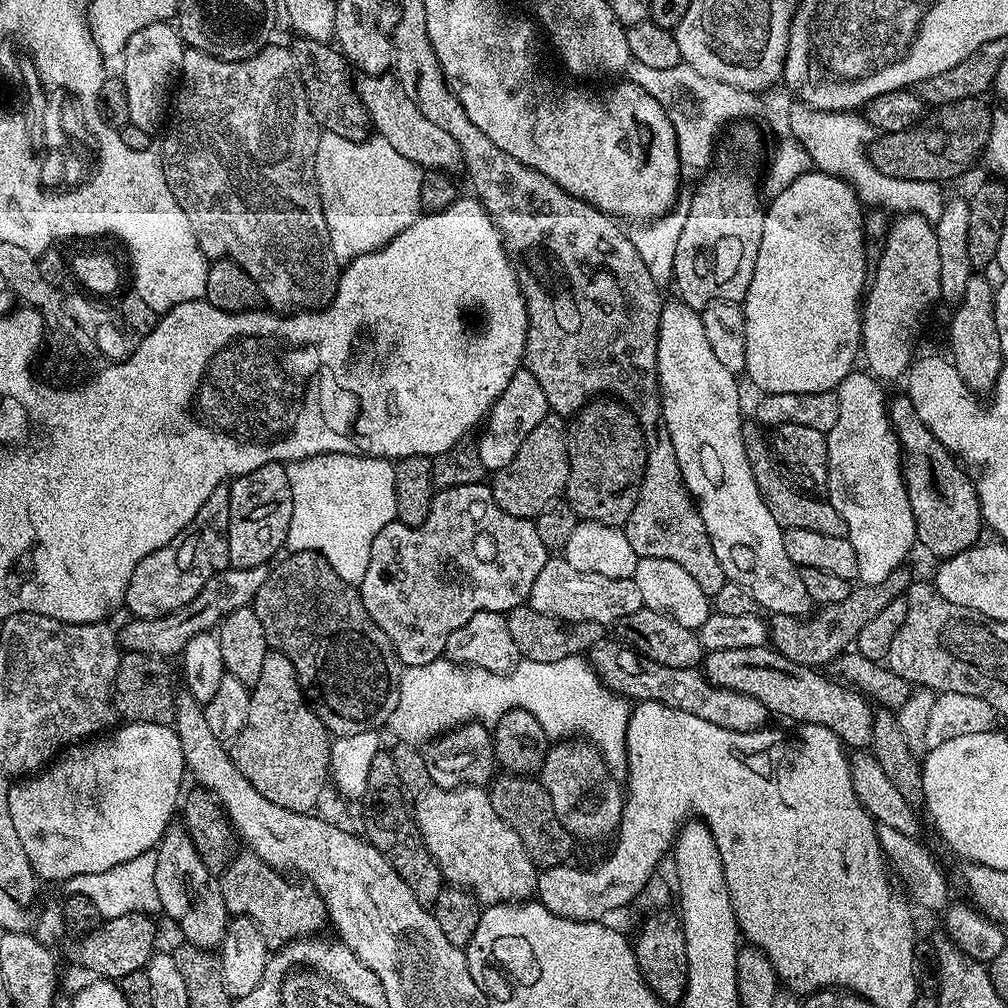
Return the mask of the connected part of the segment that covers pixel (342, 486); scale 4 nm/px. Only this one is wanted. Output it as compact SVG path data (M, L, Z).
M327 452L305 460L294 460L287 465L290 494L292 495L292 517L286 545L289 553L316 552L324 556L338 578L360 585L370 562L370 550L374 538L396 520L396 470L391 460L383 456L351 456Z

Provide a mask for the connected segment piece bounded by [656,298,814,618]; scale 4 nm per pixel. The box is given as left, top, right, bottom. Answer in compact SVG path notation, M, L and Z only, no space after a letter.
M673 298L661 307L656 337L656 379L660 382L660 405L664 407L666 430L670 430L670 442L674 442L674 454L678 454L684 485L700 510L706 534L714 546L714 558L718 558L725 577L733 584L748 588L761 609L769 608L767 611L772 614L807 617L814 608L812 599L810 594L806 594L800 569L790 562L786 554L784 529L774 522L774 514L770 514L746 458L745 417L740 416L737 373L726 370L726 366L722 366L722 361L714 355L714 349L706 339L700 312L679 298Z

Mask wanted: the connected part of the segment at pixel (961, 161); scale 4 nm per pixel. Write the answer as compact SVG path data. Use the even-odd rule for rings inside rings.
M962 98L957 104L941 104L927 113L926 119L901 132L886 132L877 135L870 147L870 159L873 166L882 174L898 179L934 180L945 182L960 176L972 163L979 161L985 146L990 142L992 129L992 108L984 105L980 98Z

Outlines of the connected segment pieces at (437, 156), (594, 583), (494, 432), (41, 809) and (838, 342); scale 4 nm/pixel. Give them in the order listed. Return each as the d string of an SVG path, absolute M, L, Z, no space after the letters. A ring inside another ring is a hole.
M361 75L355 81L356 93L366 106L371 127L378 131L379 139L390 142L402 158L410 158L424 170L452 170L455 164L461 163L460 147L442 126L434 126L422 110L406 96L406 90L400 85L395 75L382 76Z
M549 558L546 566L542 566L538 578L534 578L534 586L526 604L527 607L538 610L538 614L564 620L567 624L598 622L605 626L615 625L616 621L626 618L626 614L634 614L634 610L644 607L635 579L586 574L582 570L574 570L574 566L570 566L570 562L562 558Z
M520 367L510 378L506 390L502 390L500 397L492 404L486 419L483 421L484 433L480 436L480 444L475 445L477 454L482 458L482 466L489 473L498 471L514 454L518 454L518 446L526 442L526 434L542 422L542 418L549 415L550 409L546 402L546 394L542 394L542 386L538 386L538 378L528 371L527 367Z
M125 723L120 727L124 728L118 729L117 732L109 731L99 738L92 738L87 742L73 743L63 755L53 759L50 766L21 779L19 782L13 783L9 787L8 801L10 802L10 818L14 818L14 830L18 830L18 838L26 850L26 858L30 858L30 866L34 866L36 875L41 881L61 880L61 882L67 882L82 874L98 874L99 872L110 870L122 862L130 862L130 858L138 858L138 854L153 851L160 841L164 839L165 830L173 823L172 815L175 812L177 815L178 801L182 796L180 783L186 780L182 742L178 742L178 734L175 727L167 724L129 723Z
M819 170L802 173L782 194L772 196L764 213L762 246L758 246L758 262L754 262L754 278L750 278L750 290L746 290L742 307L746 322L746 366L744 372L752 379L752 384L764 394L814 394L830 392L839 388L845 378L854 371L852 364L862 352L860 338L860 321L862 319L862 297L866 292L866 281L870 276L867 264L867 252L864 249L864 215L865 209L855 189L842 177L831 176Z

